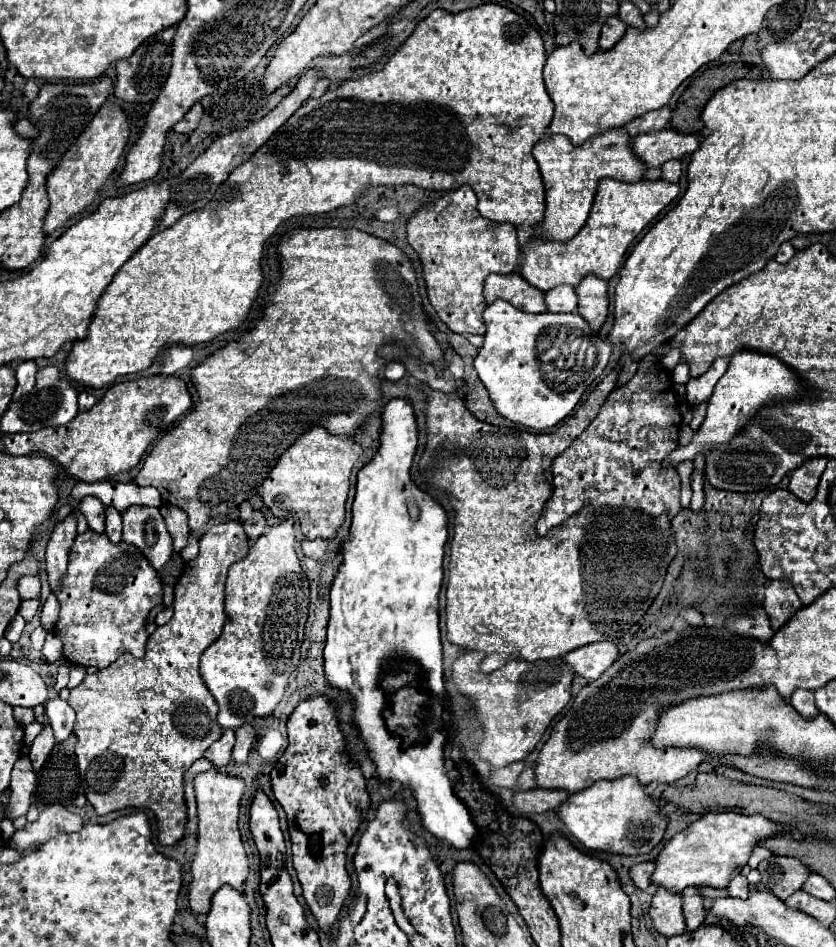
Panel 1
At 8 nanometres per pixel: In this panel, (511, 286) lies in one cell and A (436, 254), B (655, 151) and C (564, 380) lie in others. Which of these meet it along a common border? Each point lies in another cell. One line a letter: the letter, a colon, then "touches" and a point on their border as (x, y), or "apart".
A: touches (484, 281)
B: apart
C: touches (516, 307)

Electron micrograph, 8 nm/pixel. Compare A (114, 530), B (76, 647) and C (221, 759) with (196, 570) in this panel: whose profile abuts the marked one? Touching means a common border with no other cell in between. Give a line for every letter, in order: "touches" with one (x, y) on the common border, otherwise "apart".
A: apart
B: touches (130, 654)
C: touches (212, 743)

